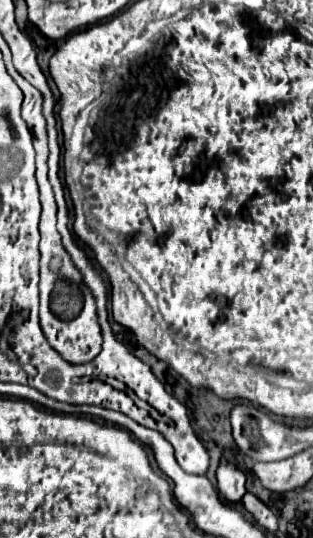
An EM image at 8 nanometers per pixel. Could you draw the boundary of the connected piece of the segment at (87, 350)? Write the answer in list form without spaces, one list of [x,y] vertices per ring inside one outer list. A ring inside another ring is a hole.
[[[40,304],[40,326],[50,346],[54,346],[56,352],[72,364],[90,362],[100,352],[102,334],[96,308],[90,308],[86,316],[82,316],[80,308],[78,316],[68,320],[64,316],[54,316],[46,304]]]

